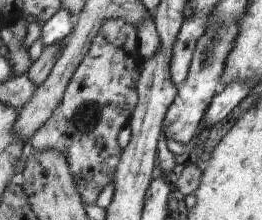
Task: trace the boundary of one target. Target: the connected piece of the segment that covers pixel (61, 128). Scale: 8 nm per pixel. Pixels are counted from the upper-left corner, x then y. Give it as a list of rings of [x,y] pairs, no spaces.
[[[123,18],[105,20],[100,26],[98,34],[94,35],[88,52],[78,63],[66,85],[60,104],[52,110],[50,118],[33,132],[30,144],[33,150],[56,150],[64,156],[70,170],[70,176],[74,178],[76,192],[81,196],[84,204],[95,204],[96,198],[102,188],[112,180],[112,175],[118,160],[120,160],[120,146],[116,138],[118,132],[129,122],[130,114],[134,110],[137,100],[136,84],[140,74],[140,54],[138,51],[137,34],[134,26],[124,22]]]

